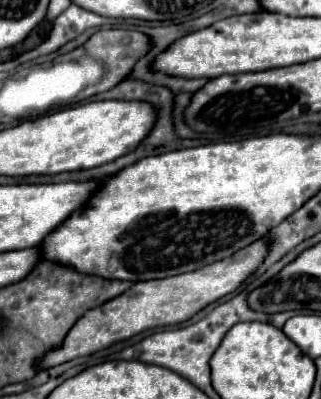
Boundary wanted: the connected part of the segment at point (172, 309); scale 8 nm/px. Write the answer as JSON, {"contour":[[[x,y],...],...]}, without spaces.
{"contour":[[[263,237],[263,239],[255,241],[253,245],[249,245],[247,249],[241,249],[233,257],[211,263],[203,269],[193,271],[193,273],[135,283],[123,295],[107,301],[107,305],[87,311],[67,333],[63,347],[57,351],[49,351],[45,355],[43,363],[41,363],[43,369],[61,365],[61,363],[77,359],[77,357],[97,353],[101,349],[111,347],[113,343],[125,341],[125,339],[129,339],[141,331],[147,331],[147,329],[179,325],[183,321],[189,321],[195,313],[205,309],[209,303],[215,303],[221,297],[233,293],[247,277],[251,277],[257,271],[257,267],[265,261],[267,249],[271,249],[271,241],[267,241],[267,237]]]}

